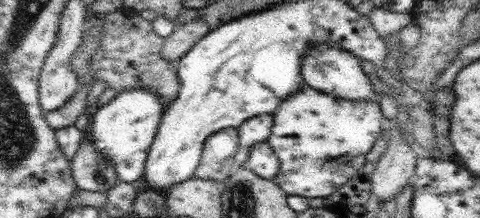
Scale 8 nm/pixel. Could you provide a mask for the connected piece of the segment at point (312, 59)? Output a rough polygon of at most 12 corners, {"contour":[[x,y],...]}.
{"contour":[[332,43],[310,45],[307,85],[336,97],[376,97],[361,60]]}

